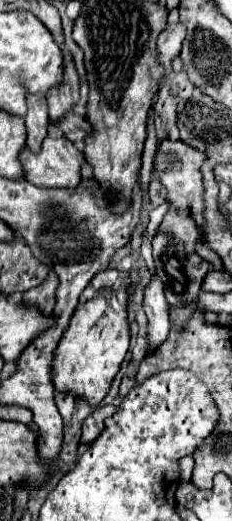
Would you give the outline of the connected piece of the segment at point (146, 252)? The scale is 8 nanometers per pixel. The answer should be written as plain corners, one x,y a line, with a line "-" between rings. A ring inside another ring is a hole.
143,235
142,239
143,239
143,242
140,247
140,254
141,254
141,257
144,259
150,273
154,275
156,274
156,267
155,267
155,261
152,255
151,240
149,240
149,237
147,235

